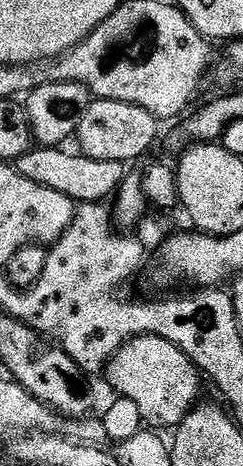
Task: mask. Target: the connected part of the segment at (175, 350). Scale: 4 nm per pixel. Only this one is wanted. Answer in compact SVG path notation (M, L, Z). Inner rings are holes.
M132 337L125 342L107 367L109 385L114 394L131 399L139 406L142 422L150 430L176 430L181 420L198 404L202 374L175 343L167 343L162 337Z

